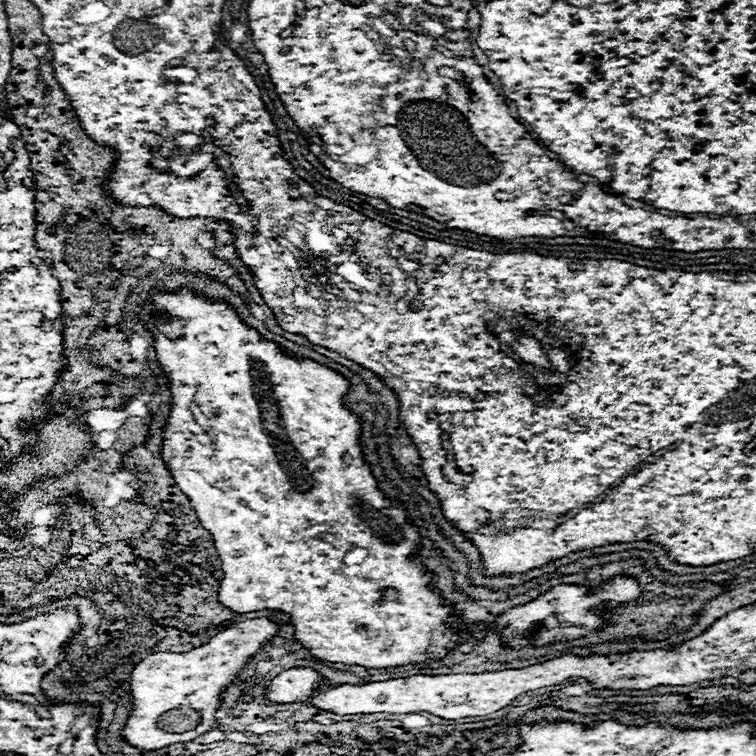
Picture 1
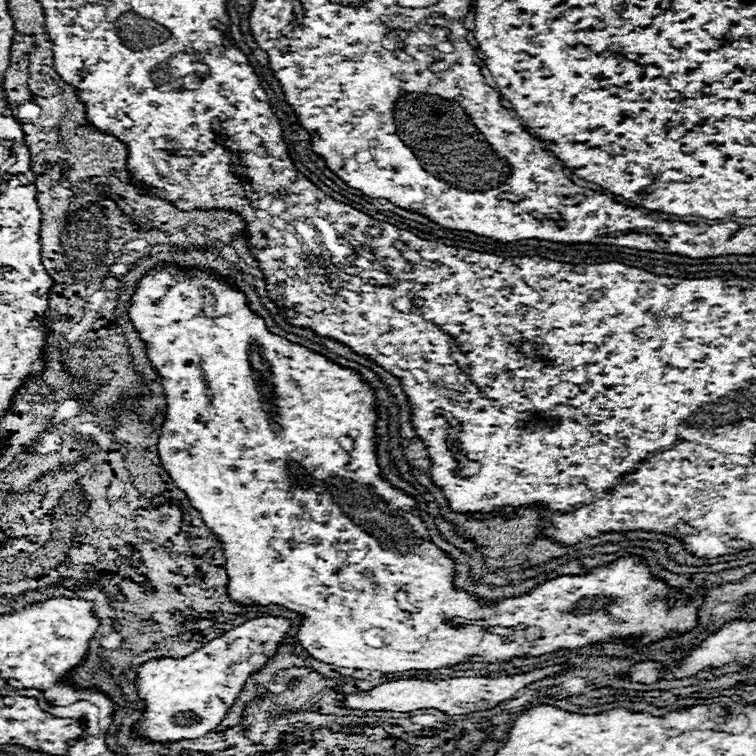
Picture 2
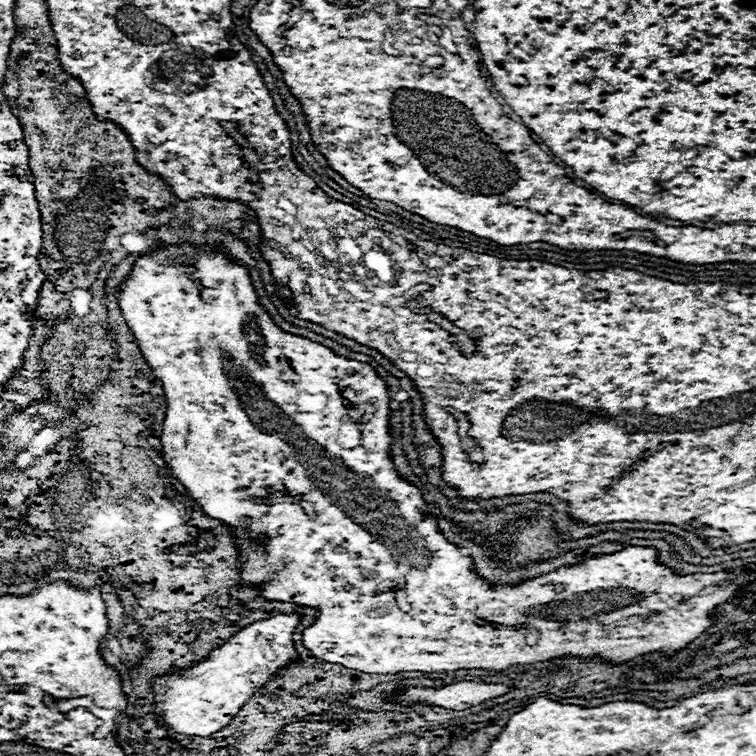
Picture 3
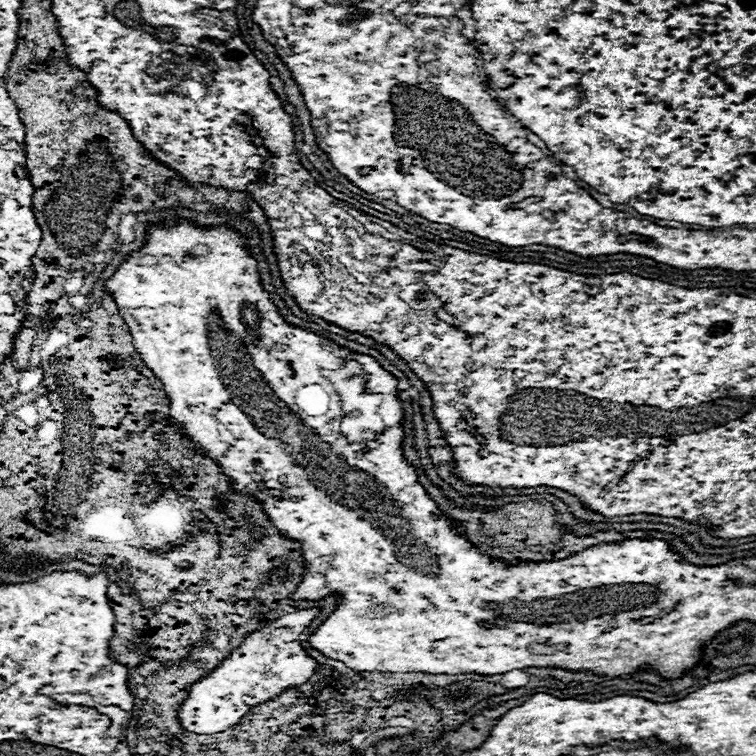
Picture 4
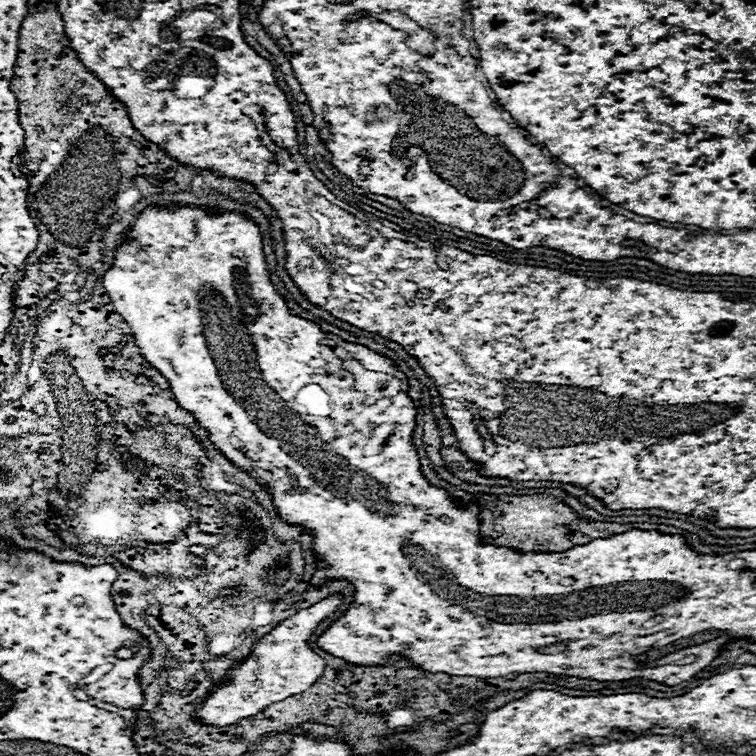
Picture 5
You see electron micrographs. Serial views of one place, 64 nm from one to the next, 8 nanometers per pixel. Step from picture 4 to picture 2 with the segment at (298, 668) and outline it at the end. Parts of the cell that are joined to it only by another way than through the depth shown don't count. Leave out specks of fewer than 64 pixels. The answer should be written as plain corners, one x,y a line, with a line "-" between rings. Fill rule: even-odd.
262,616
252,618
222,636
214,638
200,650
188,654
186,658
154,658
140,666
138,678
136,678
136,690
138,696
144,700
144,714
134,724
132,734
142,736
160,744
166,742
178,742
178,740
194,740
208,732
214,732
216,726
226,716
226,710
236,700
238,692
242,690
242,684
246,678
258,670
268,656
276,654
276,646
284,638
284,634
290,628
288,618
274,618
274,616
-
178,662
178,674
168,674
166,666
-
182,662
182,664
180,664
-
196,662
196,664
190,664
-
178,676
178,678
176,678
-
166,712
172,712
168,716
-
182,712
194,712
194,720
188,726
176,726
174,716

